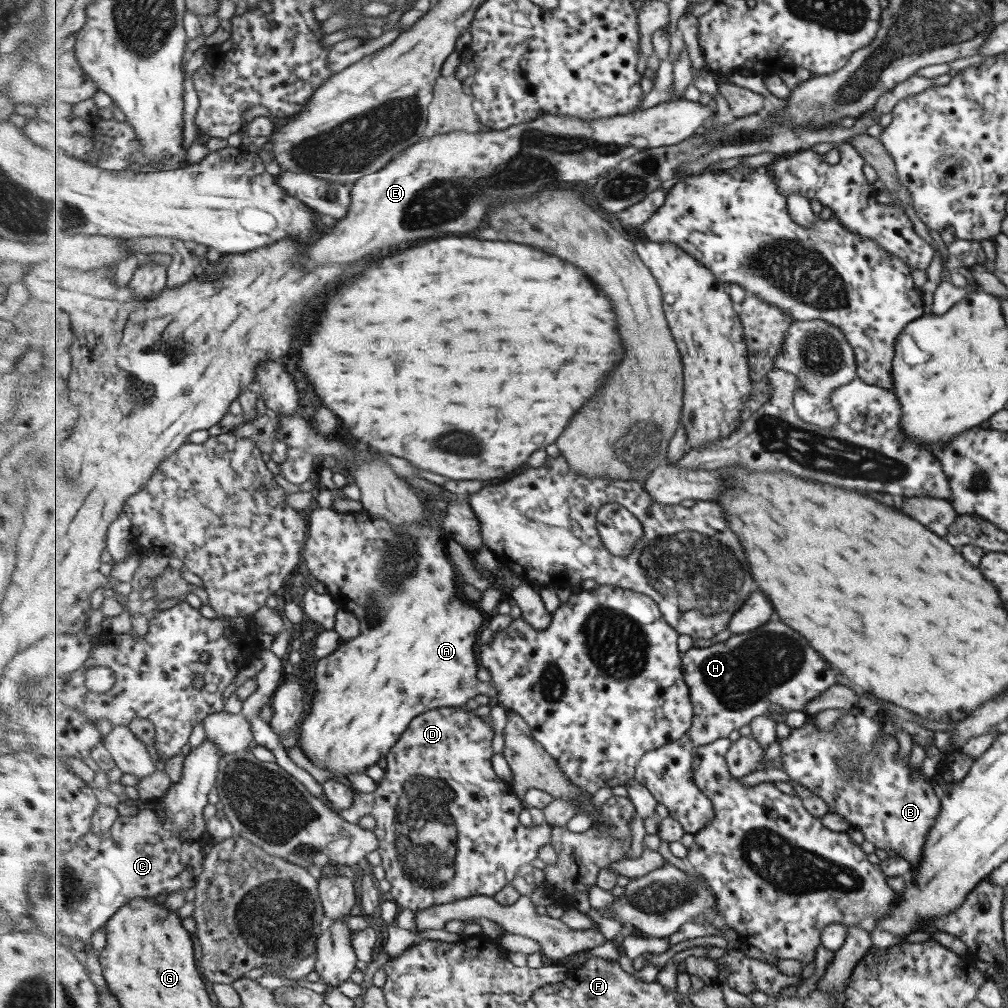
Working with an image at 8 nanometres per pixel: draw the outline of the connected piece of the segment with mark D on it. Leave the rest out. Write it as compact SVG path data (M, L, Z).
M445 707L433 709L432 711L423 712L413 720L411 726L403 735L400 736L396 746L386 756L386 768L384 776L378 782L377 789L371 793L359 793L355 795L355 801L349 808L338 810L337 813L343 820L356 824L360 817L365 814L371 815L376 819L376 828L373 831L379 838L378 852L381 858L381 865L385 870L385 878L391 884L391 890L387 897L391 898L399 907L409 908L413 912L435 907L447 903L455 903L458 900L469 898L477 895L495 897L499 891L502 891L509 883L515 880L517 872L521 866L533 862L540 855L540 850L547 844L552 844L553 830L547 823L540 826L527 827L519 822L519 814L523 810L523 802L519 794L511 783L501 780L491 764L493 758L493 738L495 732L492 723L489 720L483 720L481 716L469 712L465 707Z

